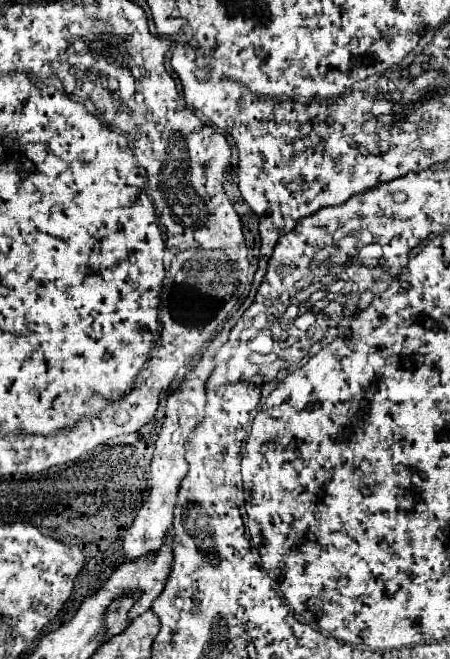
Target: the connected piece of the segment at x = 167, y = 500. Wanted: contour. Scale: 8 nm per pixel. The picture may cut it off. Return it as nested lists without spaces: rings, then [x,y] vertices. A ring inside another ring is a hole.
[[[226,332],[215,336],[209,343],[208,348],[206,348],[206,352],[204,352],[206,360],[202,360],[202,364],[194,366],[194,370],[190,370],[186,374],[186,378],[182,380],[180,388],[174,390],[174,394],[170,394],[170,398],[168,398],[164,426],[162,426],[162,432],[158,436],[152,466],[150,466],[152,476],[150,476],[150,484],[148,484],[150,486],[148,488],[148,500],[142,504],[142,508],[136,514],[136,520],[132,522],[132,526],[124,534],[124,556],[126,558],[138,558],[138,556],[144,556],[148,552],[156,552],[160,548],[160,544],[162,544],[162,538],[164,538],[166,530],[172,526],[178,488],[180,488],[180,482],[184,480],[184,476],[188,474],[188,462],[184,458],[186,442],[188,442],[188,436],[196,430],[196,426],[204,418],[206,382],[212,376],[214,356],[228,340],[228,337],[229,335],[226,335]]]

